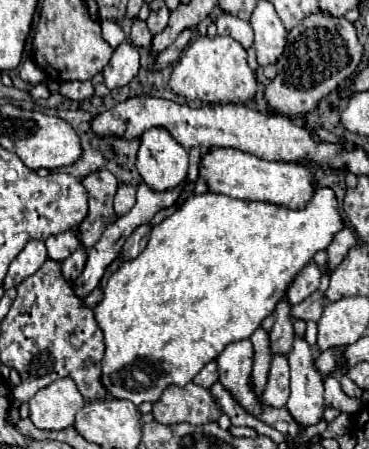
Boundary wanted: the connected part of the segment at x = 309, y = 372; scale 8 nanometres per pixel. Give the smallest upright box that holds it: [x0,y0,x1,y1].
[287,337,323,427]

